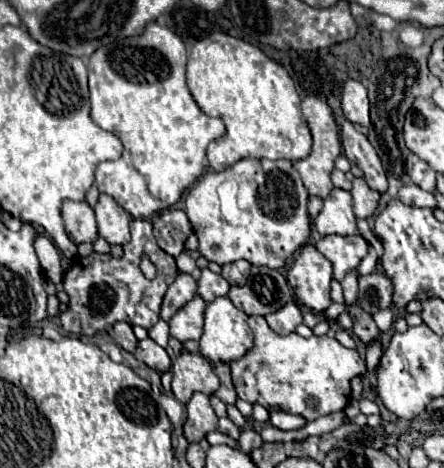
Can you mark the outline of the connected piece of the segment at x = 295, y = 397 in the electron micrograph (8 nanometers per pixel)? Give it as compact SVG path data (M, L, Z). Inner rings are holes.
M250 317L248 325L254 331L254 347L230 363L232 381L240 399L260 403L268 411L296 413L308 421L346 409L350 401L350 379L366 371L356 349L348 349L328 335L312 335L310 339L298 333L278 335L268 327L264 317Z

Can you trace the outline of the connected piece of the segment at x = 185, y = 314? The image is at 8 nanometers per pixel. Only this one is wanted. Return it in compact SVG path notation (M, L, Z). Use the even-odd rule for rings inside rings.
M196 295L182 309L178 309L176 315L168 321L170 335L174 339L182 341L184 349L190 351L190 353L198 353L198 343L196 341L202 335L204 309L206 309L206 301L200 295ZM188 339L194 339L194 341L188 341Z

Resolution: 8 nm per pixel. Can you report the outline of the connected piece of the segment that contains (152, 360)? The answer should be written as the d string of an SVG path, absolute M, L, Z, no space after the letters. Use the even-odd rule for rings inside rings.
M150 337L138 343L138 347L134 351L134 357L138 361L146 363L150 369L156 369L158 373L164 373L164 371L170 369L170 357L168 357L168 353L164 351L164 347L160 347Z

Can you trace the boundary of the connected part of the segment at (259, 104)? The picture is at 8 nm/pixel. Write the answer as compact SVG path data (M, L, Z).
M220 31L202 37L202 41L198 41L192 47L188 57L188 89L196 105L206 115L218 117L226 125L226 133L208 145L208 161L214 171L224 171L244 157L250 159L266 157L266 159L288 159L288 161L298 161L308 157L312 149L312 135L306 121L302 123L300 97L296 85L288 75L288 71L280 63L266 57L256 45L250 45L242 39L230 37L228 33Z

